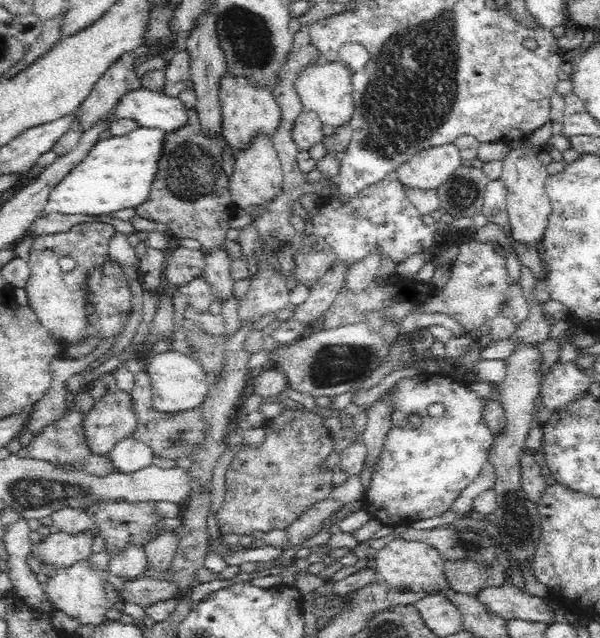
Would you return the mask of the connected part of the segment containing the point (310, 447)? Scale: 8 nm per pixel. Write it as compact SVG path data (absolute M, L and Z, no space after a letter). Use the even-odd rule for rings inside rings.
M285 409L281 415L277 415L277 417L273 419L266 420L263 426L261 427L265 430L265 441L259 445L259 447L250 447L250 445L243 442L239 447L237 447L237 453L233 455L233 460L231 461L231 465L229 465L227 469L227 473L225 473L225 489L226 493L224 495L223 506L216 513L217 521L219 522L219 531L221 535L252 535L255 531L261 531L267 533L269 531L273 531L273 529L283 529L286 530L287 527L290 527L295 521L308 507L311 505L315 505L319 501L323 501L323 499L327 499L329 495L331 495L333 489L335 489L335 485L333 485L333 475L334 473L330 470L329 467L325 469L323 467L323 462L334 453L334 440L331 438L327 427L324 425L324 419L320 417L317 413L310 413L310 411L299 411L293 409Z

